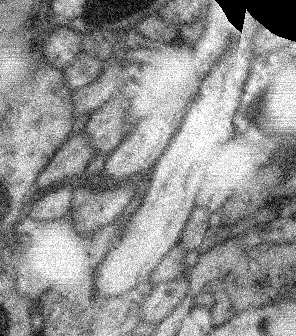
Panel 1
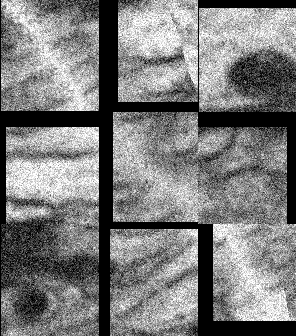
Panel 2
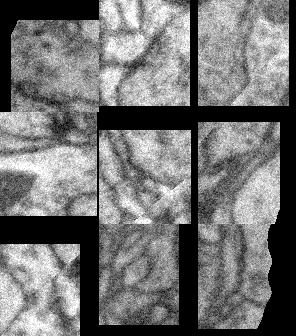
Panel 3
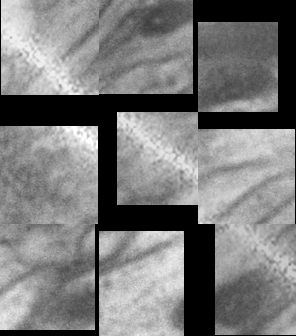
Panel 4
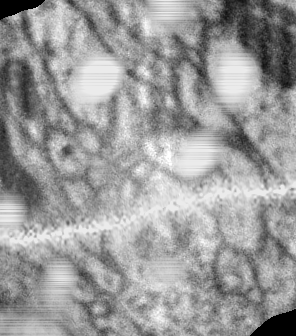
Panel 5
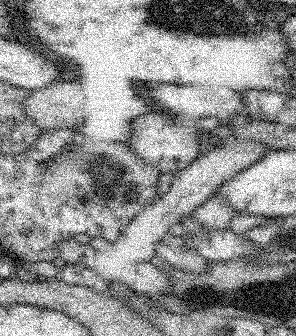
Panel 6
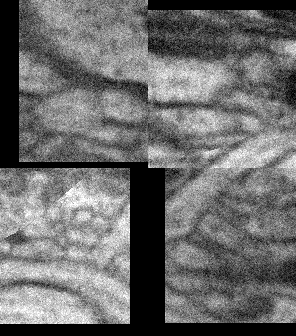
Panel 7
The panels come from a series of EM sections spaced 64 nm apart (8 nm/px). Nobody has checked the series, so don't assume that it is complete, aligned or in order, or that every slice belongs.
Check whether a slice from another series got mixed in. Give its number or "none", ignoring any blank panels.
3

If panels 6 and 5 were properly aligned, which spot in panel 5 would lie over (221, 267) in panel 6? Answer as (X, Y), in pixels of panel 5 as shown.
(36, 154)

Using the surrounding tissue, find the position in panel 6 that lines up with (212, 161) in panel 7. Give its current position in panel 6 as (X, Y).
(192, 162)

